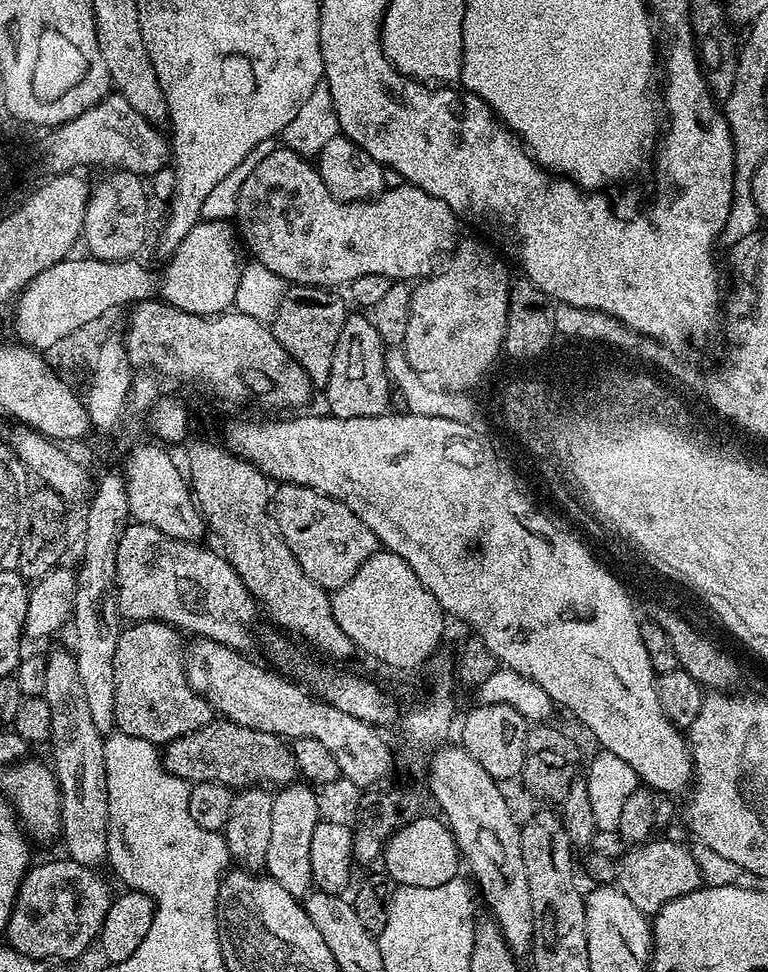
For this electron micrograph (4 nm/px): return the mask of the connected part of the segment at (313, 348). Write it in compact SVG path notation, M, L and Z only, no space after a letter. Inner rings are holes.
M292 286L287 290L289 292L283 293L270 324L274 338L278 338L290 358L294 358L294 362L306 370L313 386L327 385L330 366L334 362L334 346L338 346L338 334L342 334L342 326L350 315L349 309L344 309L335 291L326 288Z

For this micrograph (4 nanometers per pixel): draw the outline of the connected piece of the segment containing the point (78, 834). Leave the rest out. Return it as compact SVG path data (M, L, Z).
M71 651L52 652L46 656L46 690L43 698L50 702L50 716L54 718L52 727L51 767L60 783L60 831L67 855L82 866L99 869L108 859L108 791L106 790L106 762L104 761L105 737L94 726L94 718L90 718L90 705L86 702L86 693L82 690L82 677L78 674L78 662Z

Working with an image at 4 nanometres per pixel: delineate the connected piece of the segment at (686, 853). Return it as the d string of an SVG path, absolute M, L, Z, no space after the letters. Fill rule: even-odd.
M660 840L657 844L653 842L641 843L633 847L632 852L624 856L624 861L618 864L618 887L621 892L638 906L638 910L645 914L655 914L679 896L690 894L694 889L701 887L702 881L698 862L694 862L691 851L687 847L675 844L672 840Z

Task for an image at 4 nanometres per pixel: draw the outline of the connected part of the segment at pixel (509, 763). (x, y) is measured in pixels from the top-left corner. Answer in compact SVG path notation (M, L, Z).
M482 704L468 712L460 728L459 743L498 782L512 780L524 771L524 747L528 737L529 721L509 704Z

